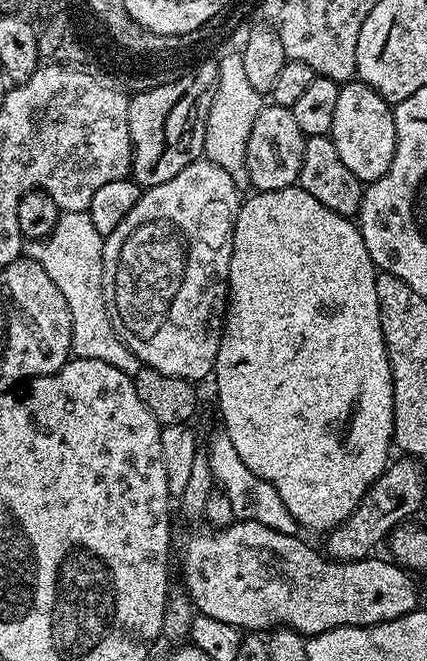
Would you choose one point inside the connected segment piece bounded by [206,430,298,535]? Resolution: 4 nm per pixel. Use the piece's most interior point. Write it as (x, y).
(252, 498)

